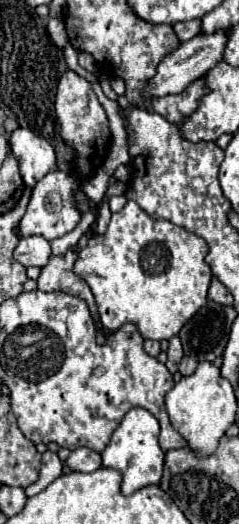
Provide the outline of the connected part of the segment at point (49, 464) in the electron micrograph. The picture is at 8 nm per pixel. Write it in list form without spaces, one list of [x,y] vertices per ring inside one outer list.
[[[46,451],[42,453],[42,469],[40,469],[40,477],[36,483],[32,483],[30,487],[26,487],[26,495],[32,497],[36,493],[40,493],[44,487],[48,487],[54,479],[58,479],[62,475],[62,461],[58,459],[56,453]]]

